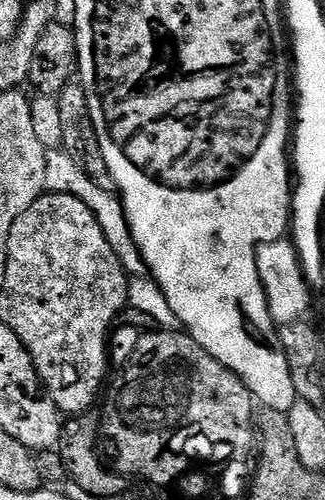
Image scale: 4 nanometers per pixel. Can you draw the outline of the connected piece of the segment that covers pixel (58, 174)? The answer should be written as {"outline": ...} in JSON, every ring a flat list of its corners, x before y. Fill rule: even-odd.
{"outline":[[60,148,46,153,44,189,51,194,70,194,83,200,83,204,87,204,87,208,91,208,95,220,99,220,99,228,103,228,103,236,107,240,107,244,111,244,115,256,119,256,125,273,130,276,149,274,149,266,145,263,135,244,120,197,112,190,99,188,99,184,95,184,95,180,91,180,91,176,87,176,87,172,83,172,83,168,79,168,79,164,75,164,75,160,71,160,71,156]]}

